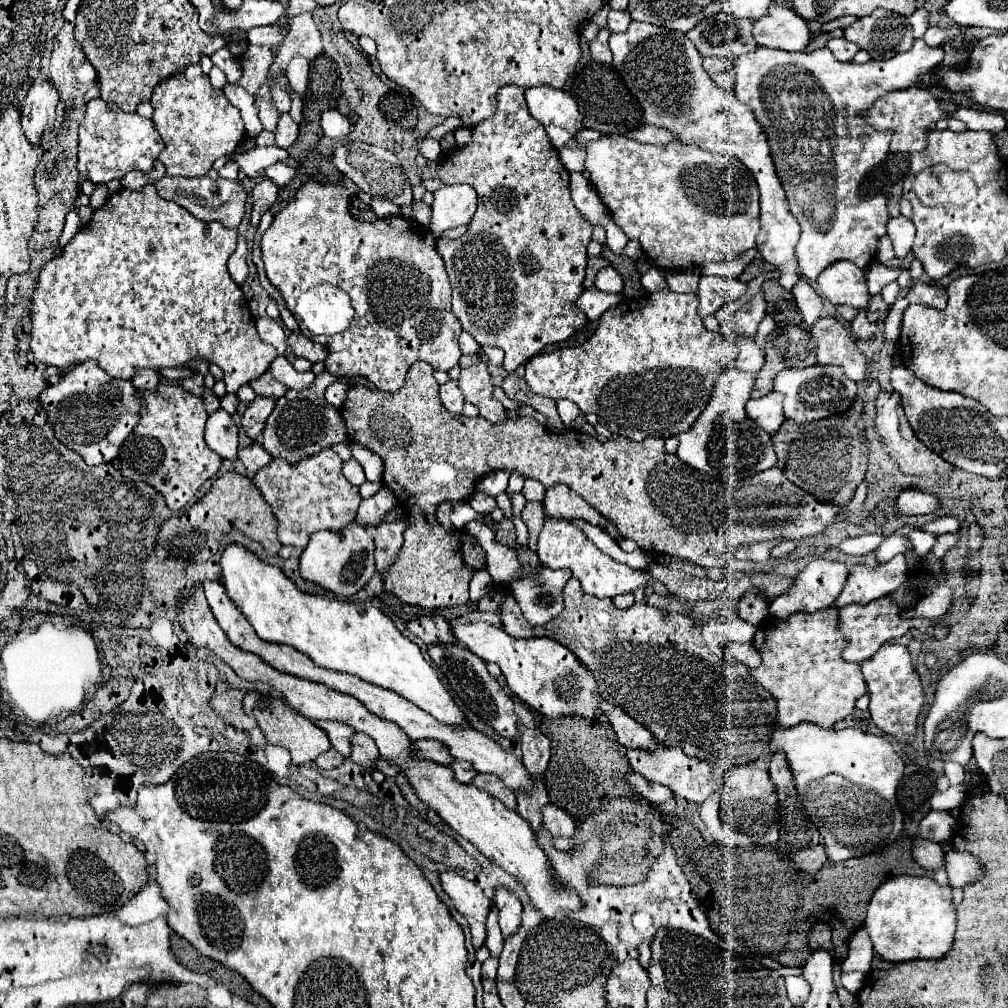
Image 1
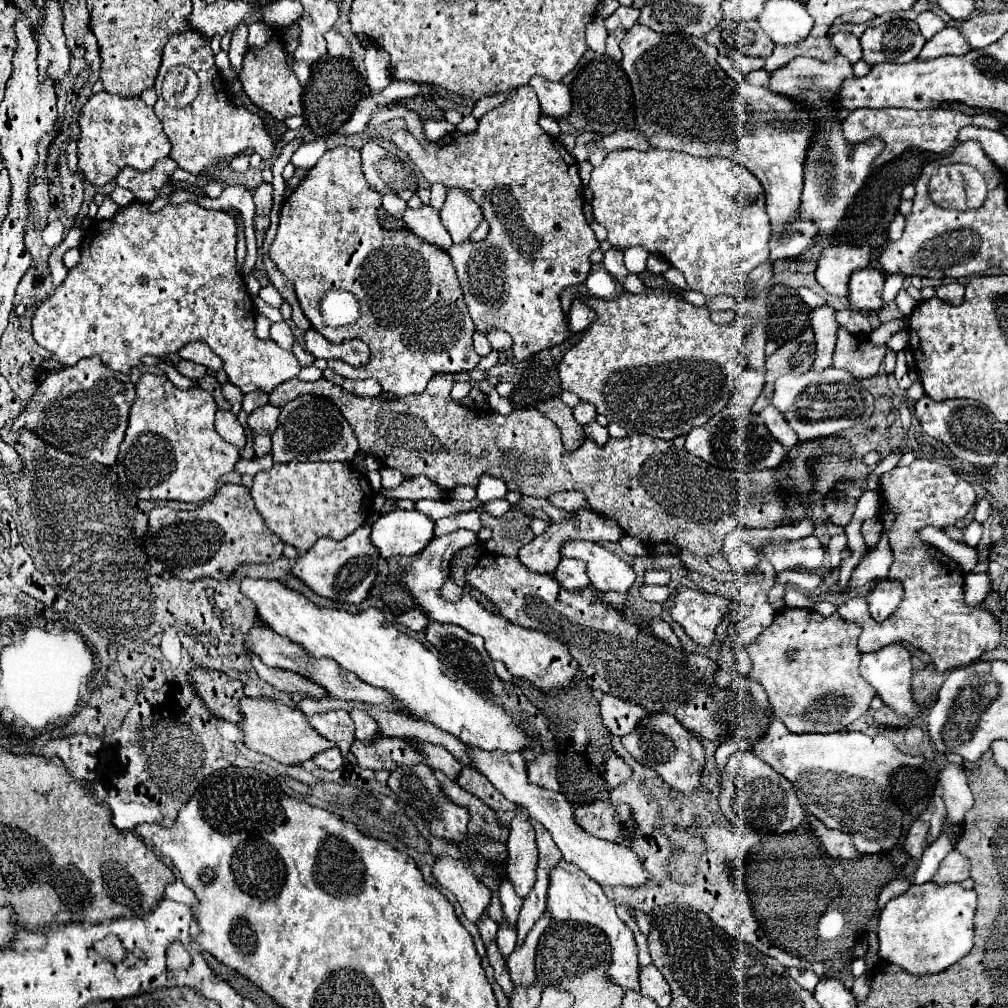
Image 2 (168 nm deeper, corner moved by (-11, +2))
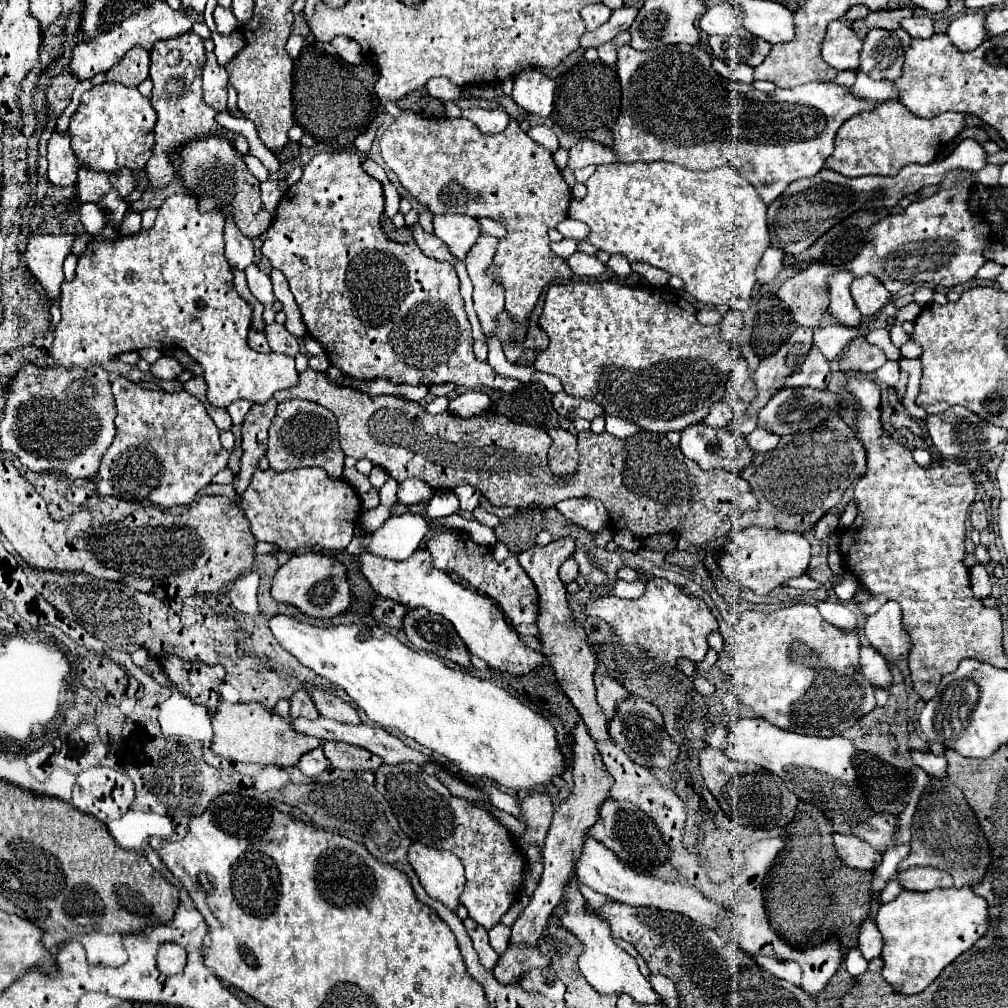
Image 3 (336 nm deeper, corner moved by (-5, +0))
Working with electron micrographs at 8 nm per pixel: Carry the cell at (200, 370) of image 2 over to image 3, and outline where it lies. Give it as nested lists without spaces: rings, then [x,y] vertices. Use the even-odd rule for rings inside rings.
[[[162,356],[160,360],[156,360],[156,362],[150,366],[150,372],[152,372],[154,376],[162,378],[162,380],[174,380],[174,378],[178,378],[178,376],[184,372],[184,366],[182,366],[178,360],[170,358],[170,356]]]

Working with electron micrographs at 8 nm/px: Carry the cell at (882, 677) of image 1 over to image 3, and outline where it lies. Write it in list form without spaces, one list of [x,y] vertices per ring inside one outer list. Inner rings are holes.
[[[862,646],[862,650],[860,650],[860,672],[874,688],[890,690],[892,668],[886,662],[886,658],[882,658],[882,654],[878,654],[878,650],[874,650],[870,646]]]

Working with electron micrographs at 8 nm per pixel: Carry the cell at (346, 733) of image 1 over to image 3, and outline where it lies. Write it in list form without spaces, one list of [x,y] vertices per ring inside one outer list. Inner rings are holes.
[[[298,690],[290,702],[292,702],[290,718],[310,718],[310,720],[320,718],[318,708],[314,706],[314,700],[310,698],[310,694],[306,694],[306,690]]]

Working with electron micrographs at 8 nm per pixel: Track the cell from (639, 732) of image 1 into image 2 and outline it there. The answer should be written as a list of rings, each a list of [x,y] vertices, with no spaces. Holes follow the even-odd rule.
[[[604,694],[600,700],[600,714],[606,728],[616,736],[626,736],[642,720],[646,710],[630,700],[622,700],[610,694]]]

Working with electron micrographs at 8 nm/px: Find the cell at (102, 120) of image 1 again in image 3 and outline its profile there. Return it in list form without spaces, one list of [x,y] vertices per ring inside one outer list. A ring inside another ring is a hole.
[[[100,84],[84,92],[80,106],[70,120],[72,150],[78,164],[92,172],[116,174],[122,166],[134,172],[142,170],[154,150],[156,114],[150,100],[136,88],[122,84]]]

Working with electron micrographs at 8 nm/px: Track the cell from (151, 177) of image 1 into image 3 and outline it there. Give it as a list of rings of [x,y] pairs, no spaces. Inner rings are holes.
[[[120,170],[120,176],[116,174],[114,178],[112,178],[112,174],[110,174],[110,184],[120,192],[122,198],[126,198],[126,196],[128,196],[130,192],[134,192],[134,188],[136,188],[134,172],[130,172],[130,170]]]

